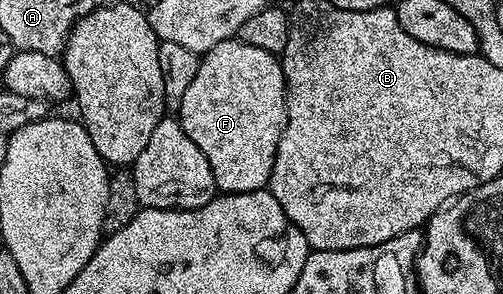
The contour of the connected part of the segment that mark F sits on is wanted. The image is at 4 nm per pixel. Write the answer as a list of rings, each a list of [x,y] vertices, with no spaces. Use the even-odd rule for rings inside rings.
[[[231,39],[216,43],[216,47],[201,54],[196,76],[176,111],[176,119],[184,127],[184,135],[204,151],[208,167],[212,167],[215,190],[222,193],[251,193],[267,188],[272,175],[272,163],[276,163],[276,147],[286,126],[286,80],[281,60],[260,47]]]

